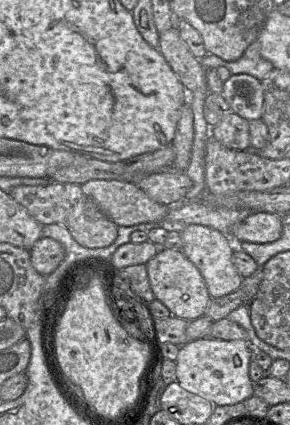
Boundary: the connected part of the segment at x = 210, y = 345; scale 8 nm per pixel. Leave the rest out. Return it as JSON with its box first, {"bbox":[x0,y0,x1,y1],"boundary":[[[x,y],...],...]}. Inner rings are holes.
{"bbox":[176,337,254,406],"boundary":[[[206,337],[180,346],[176,359],[179,385],[188,392],[209,400],[214,406],[231,406],[254,395],[249,376],[253,349],[246,340],[221,340]]]}

